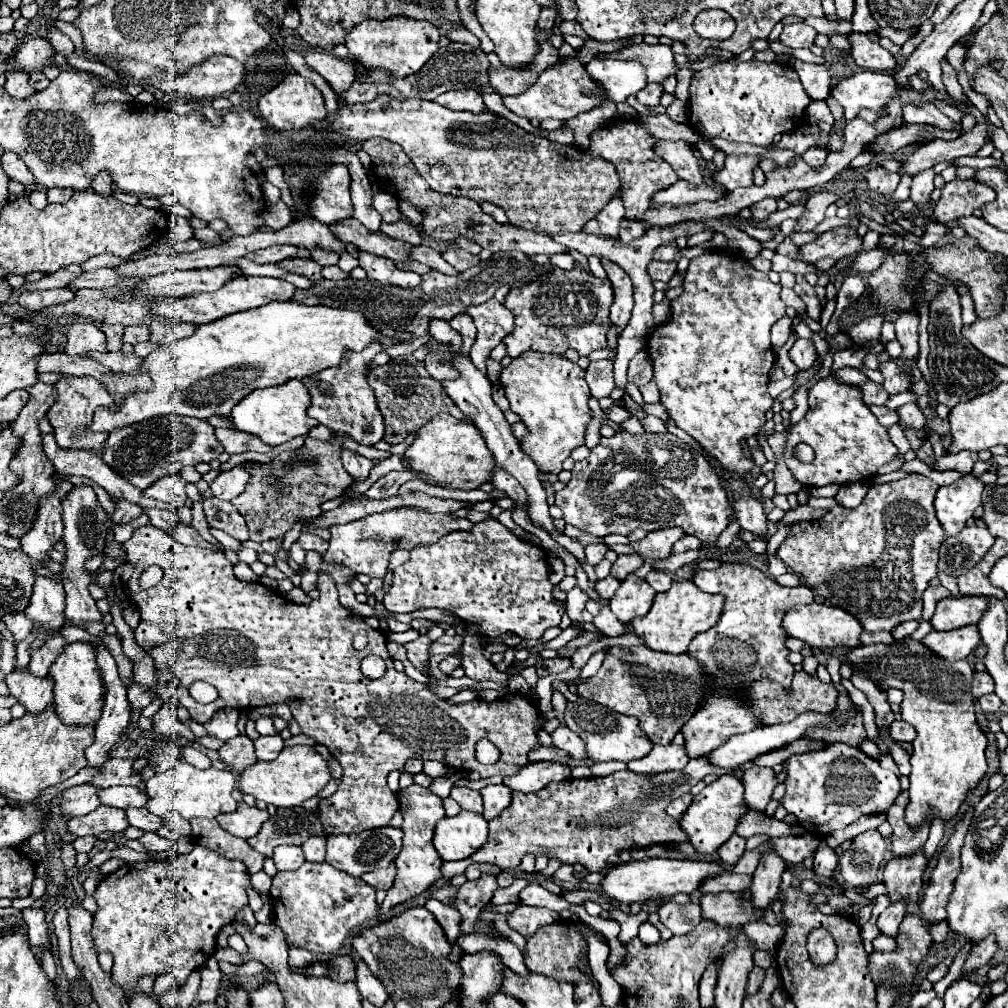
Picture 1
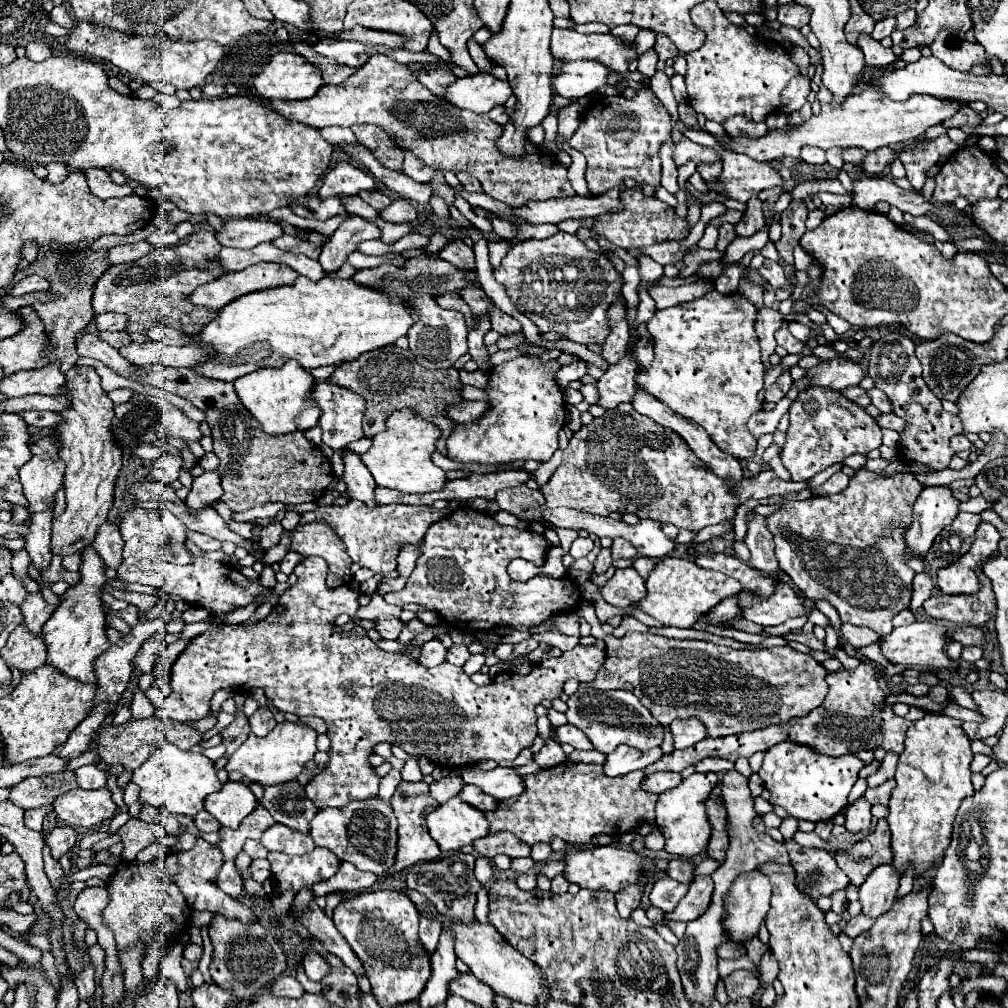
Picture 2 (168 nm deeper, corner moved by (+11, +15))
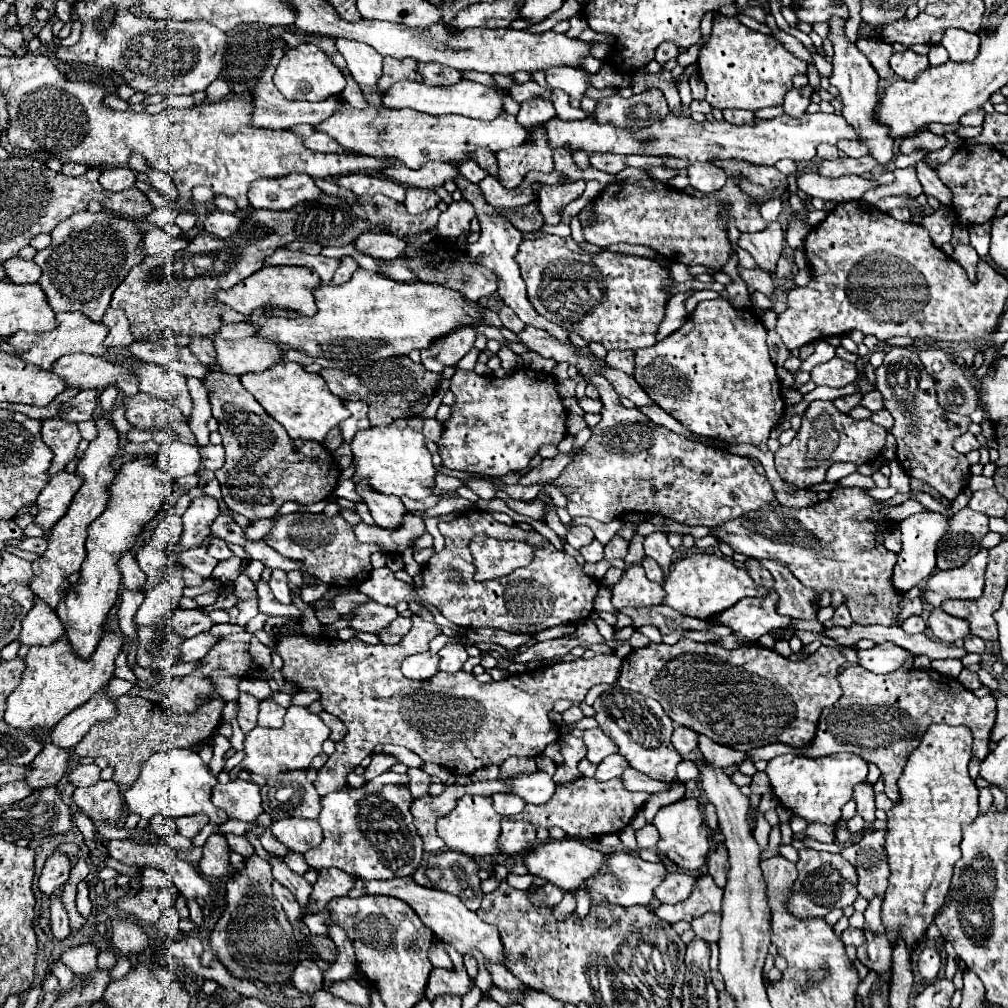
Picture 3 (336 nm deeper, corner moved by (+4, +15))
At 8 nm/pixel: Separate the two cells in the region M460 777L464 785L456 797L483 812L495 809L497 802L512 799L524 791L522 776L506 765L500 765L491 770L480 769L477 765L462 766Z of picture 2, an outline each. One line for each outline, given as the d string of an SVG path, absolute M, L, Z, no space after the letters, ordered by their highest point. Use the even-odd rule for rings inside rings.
M475 764L462 769L460 777L464 784L478 787L497 802L512 799L524 791L522 776L504 764L488 771Z
M464 784L456 797L459 797L459 799L462 799L465 803L483 812L495 809L497 805L497 800L491 797L491 795L483 793L481 789L470 784Z

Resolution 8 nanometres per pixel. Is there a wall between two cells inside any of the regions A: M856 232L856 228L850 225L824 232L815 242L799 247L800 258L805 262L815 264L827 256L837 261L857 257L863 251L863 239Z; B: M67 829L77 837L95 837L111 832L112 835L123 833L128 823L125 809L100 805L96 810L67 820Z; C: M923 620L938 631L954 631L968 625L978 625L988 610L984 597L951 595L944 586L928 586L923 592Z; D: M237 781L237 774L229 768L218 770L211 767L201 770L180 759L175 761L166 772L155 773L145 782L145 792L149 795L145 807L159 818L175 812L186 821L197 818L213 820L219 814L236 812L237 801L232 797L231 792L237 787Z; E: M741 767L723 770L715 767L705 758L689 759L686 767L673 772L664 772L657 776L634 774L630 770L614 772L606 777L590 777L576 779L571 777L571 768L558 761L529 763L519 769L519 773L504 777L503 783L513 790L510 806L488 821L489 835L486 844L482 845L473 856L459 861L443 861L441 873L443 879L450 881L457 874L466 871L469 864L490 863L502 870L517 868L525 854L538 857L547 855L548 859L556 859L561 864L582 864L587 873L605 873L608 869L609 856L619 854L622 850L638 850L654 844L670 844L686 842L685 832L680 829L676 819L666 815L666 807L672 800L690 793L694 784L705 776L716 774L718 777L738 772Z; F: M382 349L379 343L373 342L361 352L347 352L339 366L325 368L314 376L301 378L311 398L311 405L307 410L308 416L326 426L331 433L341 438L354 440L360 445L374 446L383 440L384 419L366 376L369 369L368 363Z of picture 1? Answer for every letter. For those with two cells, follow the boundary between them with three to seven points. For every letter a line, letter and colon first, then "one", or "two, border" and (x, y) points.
A: one
B: one
C: two, border (950, 595), (941, 599), (935, 605), (930, 618), (931, 622)
D: one
E: two, border (570, 777), (550, 782), (536, 791), (513, 791)
F: one

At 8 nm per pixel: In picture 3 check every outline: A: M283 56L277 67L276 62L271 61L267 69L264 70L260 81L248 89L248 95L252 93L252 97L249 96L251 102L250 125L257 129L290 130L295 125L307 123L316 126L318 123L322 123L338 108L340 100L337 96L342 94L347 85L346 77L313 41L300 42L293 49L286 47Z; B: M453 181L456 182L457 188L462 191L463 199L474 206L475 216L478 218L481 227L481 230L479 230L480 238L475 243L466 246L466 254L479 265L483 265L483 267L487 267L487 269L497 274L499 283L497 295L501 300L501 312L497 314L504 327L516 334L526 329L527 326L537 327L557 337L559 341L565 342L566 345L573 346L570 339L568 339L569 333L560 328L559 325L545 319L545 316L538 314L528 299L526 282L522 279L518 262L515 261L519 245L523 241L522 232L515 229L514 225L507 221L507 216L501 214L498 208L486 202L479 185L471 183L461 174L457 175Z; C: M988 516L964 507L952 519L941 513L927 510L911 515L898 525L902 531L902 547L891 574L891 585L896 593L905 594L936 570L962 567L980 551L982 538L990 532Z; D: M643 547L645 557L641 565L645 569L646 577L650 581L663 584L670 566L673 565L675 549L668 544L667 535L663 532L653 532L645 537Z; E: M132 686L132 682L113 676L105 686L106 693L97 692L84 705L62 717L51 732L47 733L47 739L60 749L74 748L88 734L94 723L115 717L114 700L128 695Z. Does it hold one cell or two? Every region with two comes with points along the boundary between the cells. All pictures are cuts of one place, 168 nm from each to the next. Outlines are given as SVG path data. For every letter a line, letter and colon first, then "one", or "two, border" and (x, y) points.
A: two, border (277, 67), (273, 72), (272, 82), (287, 98), (319, 101), (334, 95), (336, 96)
B: two, border (501, 302), (509, 306), (526, 326)
C: two, border (949, 520), (946, 530), (935, 546), (935, 566), (937, 569)
D: two, border (645, 556), (652, 557), (666, 573)
E: one

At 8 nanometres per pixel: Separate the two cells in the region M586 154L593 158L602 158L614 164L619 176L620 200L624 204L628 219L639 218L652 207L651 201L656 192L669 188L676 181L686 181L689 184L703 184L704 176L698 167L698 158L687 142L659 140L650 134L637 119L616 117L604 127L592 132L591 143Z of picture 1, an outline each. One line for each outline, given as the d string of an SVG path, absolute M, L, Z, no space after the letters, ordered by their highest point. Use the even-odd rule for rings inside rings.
M616 117L604 127L592 132L591 143L586 154L593 158L602 158L614 164L619 176L620 200L624 204L625 214L628 219L639 218L646 213L646 209L652 207L651 201L656 192L669 188L671 184L679 181L669 162L665 162L658 153L654 152L655 144L659 138L650 134L637 119Z
M659 140L655 144L654 152L665 162L669 162L679 180L695 185L704 183L704 176L698 167L698 158L694 156L687 142Z

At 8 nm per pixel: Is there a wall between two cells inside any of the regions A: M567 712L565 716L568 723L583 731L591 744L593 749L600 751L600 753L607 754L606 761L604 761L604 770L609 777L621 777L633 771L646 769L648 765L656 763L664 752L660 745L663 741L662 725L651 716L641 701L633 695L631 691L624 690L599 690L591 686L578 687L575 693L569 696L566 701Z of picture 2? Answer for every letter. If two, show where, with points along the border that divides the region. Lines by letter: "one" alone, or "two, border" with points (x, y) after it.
A: two, border (659, 746), (641, 749), (631, 744), (622, 743), (607, 754)

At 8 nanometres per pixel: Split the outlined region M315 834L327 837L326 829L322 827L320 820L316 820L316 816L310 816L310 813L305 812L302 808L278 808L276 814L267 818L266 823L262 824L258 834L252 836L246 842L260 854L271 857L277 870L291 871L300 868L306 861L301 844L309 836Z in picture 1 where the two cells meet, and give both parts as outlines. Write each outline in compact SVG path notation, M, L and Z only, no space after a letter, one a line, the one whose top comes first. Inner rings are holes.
M278 808L276 814L262 824L258 834L246 842L265 857L272 857L274 848L281 845L301 846L315 834L327 837L326 829L316 816L310 816L302 808Z
M281 845L274 848L271 858L279 871L296 870L306 861L301 846L295 845Z

